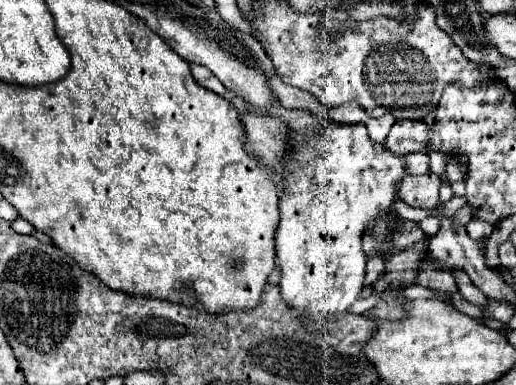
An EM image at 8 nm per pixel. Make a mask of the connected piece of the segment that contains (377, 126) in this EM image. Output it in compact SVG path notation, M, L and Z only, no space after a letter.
M383 115L383 117L377 117L377 119L369 119L365 125L367 125L369 137L373 137L373 141L385 141L393 123L395 123L393 115Z

